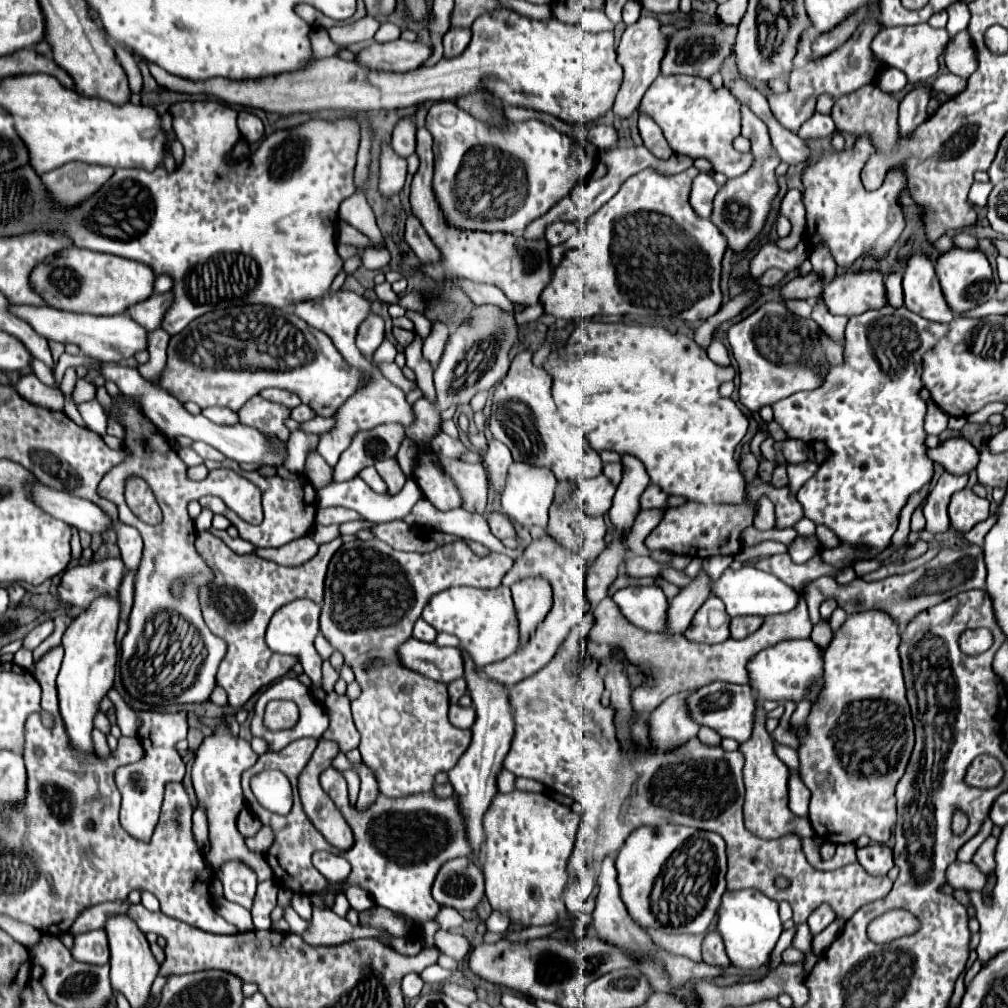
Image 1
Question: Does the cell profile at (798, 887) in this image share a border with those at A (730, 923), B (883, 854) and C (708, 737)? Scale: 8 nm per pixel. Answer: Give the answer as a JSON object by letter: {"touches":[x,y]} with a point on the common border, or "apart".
{"A":{"touches":[757,890]},"B":{"touches":[868,872]},"C":{"touches":[705,743]}}

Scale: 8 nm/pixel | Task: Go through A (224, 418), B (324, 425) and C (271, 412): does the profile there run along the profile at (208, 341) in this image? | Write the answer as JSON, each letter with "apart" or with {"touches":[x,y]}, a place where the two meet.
{"A":{"touches":[222,407]},"B":{"touches":[325,416]},"C":{"touches":[248,400]}}

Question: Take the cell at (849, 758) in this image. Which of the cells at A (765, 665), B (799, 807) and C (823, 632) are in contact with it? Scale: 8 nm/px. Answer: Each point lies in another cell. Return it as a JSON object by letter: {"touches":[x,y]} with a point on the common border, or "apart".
{"A":{"touches":[822,679]},"B":{"touches":[808,789]},"C":{"touches":[829,642]}}

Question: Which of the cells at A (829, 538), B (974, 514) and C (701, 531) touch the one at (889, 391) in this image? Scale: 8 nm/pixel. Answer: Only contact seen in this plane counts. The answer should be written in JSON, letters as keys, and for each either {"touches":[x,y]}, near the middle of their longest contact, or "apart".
{"A":{"touches":[834,533]},"B":"apart","C":{"touches":[801,505]}}

